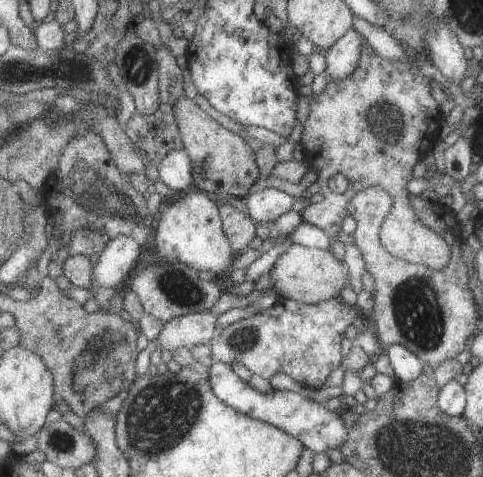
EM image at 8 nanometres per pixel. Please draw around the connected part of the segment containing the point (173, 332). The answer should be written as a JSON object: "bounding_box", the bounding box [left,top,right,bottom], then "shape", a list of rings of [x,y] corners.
{"bounding_box":[155,309,217,352],"shape":[[[211,309],[163,323],[163,328],[155,339],[159,343],[158,348],[161,352],[174,352],[182,347],[210,346],[217,336],[217,318],[217,313]]]}

